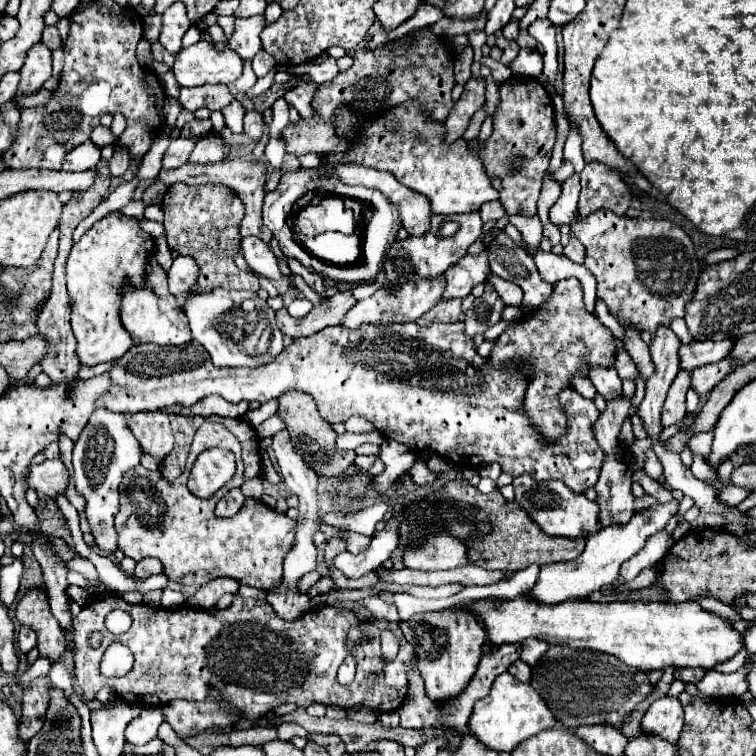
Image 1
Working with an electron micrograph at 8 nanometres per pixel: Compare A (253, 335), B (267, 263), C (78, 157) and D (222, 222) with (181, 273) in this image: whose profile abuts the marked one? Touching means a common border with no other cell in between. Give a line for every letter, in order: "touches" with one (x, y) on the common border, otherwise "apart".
A: touches (187, 292)
B: apart
C: apart
D: touches (196, 264)

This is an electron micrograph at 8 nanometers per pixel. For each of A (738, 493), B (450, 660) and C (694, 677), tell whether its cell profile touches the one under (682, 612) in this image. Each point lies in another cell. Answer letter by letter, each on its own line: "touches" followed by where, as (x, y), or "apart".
A: apart
B: touches (480, 622)
C: touches (692, 667)

